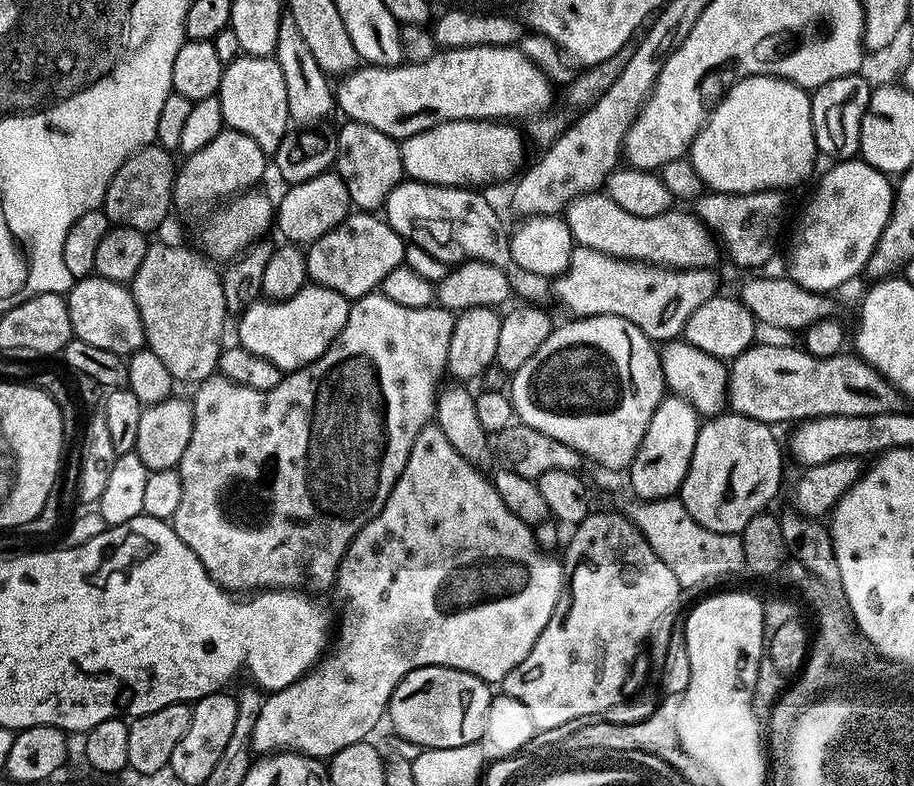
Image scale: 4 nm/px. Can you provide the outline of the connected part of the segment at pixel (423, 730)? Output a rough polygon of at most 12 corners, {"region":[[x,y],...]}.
{"region":[[422,666],[394,690],[387,723],[417,749],[485,739],[493,689]]}

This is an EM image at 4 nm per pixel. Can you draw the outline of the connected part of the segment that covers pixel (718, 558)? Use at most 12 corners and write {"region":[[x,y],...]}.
{"region":[[677,497],[632,521],[683,589],[745,567],[737,533],[706,530]]}

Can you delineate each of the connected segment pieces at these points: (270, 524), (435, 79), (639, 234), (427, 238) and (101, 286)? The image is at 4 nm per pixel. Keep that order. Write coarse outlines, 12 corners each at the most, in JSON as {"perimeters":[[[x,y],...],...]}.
{"perimeters":[[[377,290],[190,403],[172,529],[233,594],[331,589],[433,423],[456,316]],[[519,47],[357,66],[336,106],[399,142],[520,122],[554,85]],[[603,191],[568,203],[573,241],[659,268],[722,252],[691,211],[638,218]],[[405,179],[382,210],[409,245],[484,261],[526,304],[549,279],[514,262],[481,191]],[[93,274],[66,294],[75,339],[125,358],[145,347],[125,285]]]}

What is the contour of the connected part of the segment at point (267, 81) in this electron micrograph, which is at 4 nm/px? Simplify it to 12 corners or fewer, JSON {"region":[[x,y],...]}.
{"region":[[237,56],[218,95],[225,125],[275,154],[290,127],[272,56]]}

